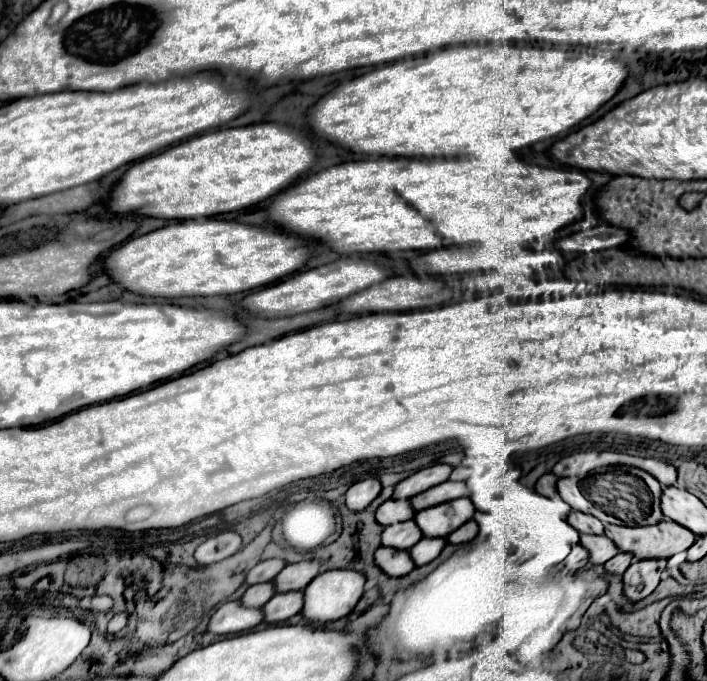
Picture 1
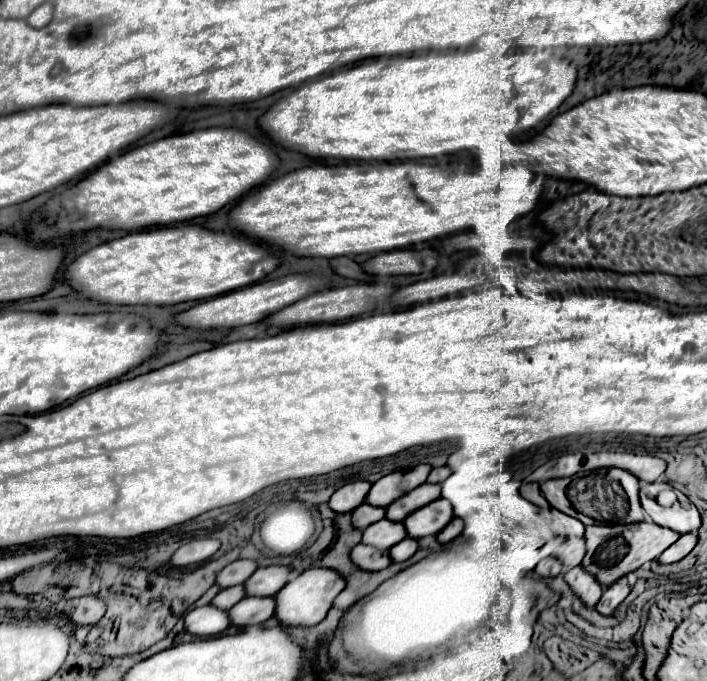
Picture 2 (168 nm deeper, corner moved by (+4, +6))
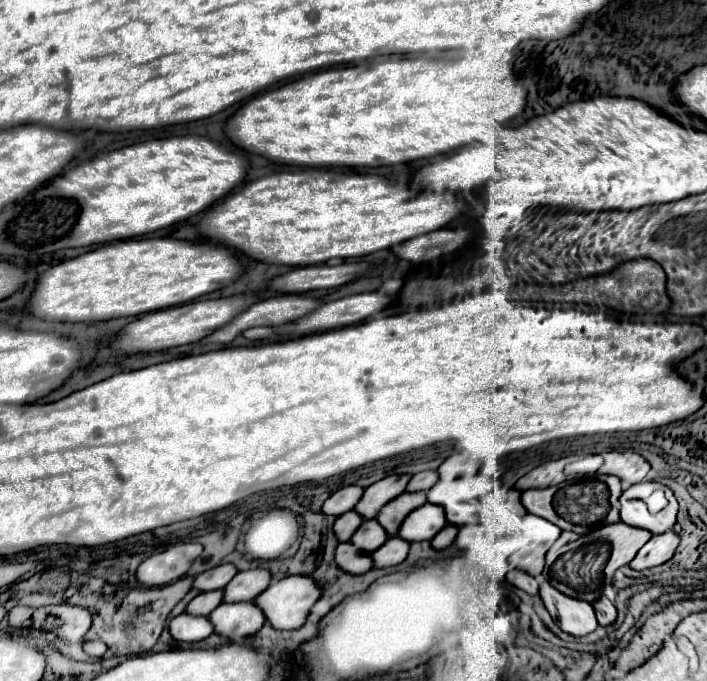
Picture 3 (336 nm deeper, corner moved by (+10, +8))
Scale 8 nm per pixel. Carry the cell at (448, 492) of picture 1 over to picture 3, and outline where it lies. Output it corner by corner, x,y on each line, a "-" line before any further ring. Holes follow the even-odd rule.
404,492
398,498
394,498
392,502
388,502
386,506
382,506
382,510
378,512
376,520
384,526
384,530
390,536
396,536
400,530
402,520
416,508
420,508
422,504
426,504
426,492

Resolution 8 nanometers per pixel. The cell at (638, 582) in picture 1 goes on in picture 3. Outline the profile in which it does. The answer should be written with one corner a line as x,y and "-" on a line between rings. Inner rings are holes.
606,596
598,598
592,606
596,610
596,618
598,618
600,626
608,626
608,624
612,624
616,620
616,608
614,608
614,604

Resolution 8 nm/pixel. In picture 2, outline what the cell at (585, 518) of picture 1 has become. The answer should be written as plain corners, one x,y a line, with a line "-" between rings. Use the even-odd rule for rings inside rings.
550,510
548,526
556,536
582,536
584,534
582,522
578,522
576,518
570,518
558,510

